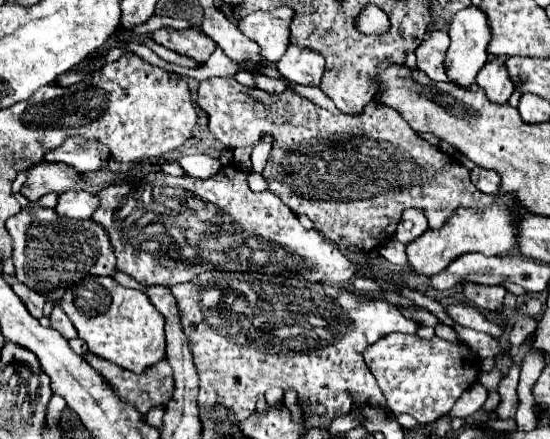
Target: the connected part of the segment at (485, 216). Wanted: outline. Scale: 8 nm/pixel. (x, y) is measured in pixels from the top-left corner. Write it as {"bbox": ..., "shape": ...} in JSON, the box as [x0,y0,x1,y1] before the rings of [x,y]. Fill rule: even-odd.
{"bbox":[407,205,515,277],"shape":[[[491,205],[489,209],[483,211],[465,211],[457,209],[455,215],[443,225],[441,229],[433,231],[427,229],[419,239],[411,241],[407,245],[407,259],[411,265],[411,271],[415,275],[423,277],[433,277],[445,269],[451,261],[465,253],[483,253],[483,255],[505,255],[515,247],[515,229],[513,229],[513,217],[505,213],[499,205]]]}

